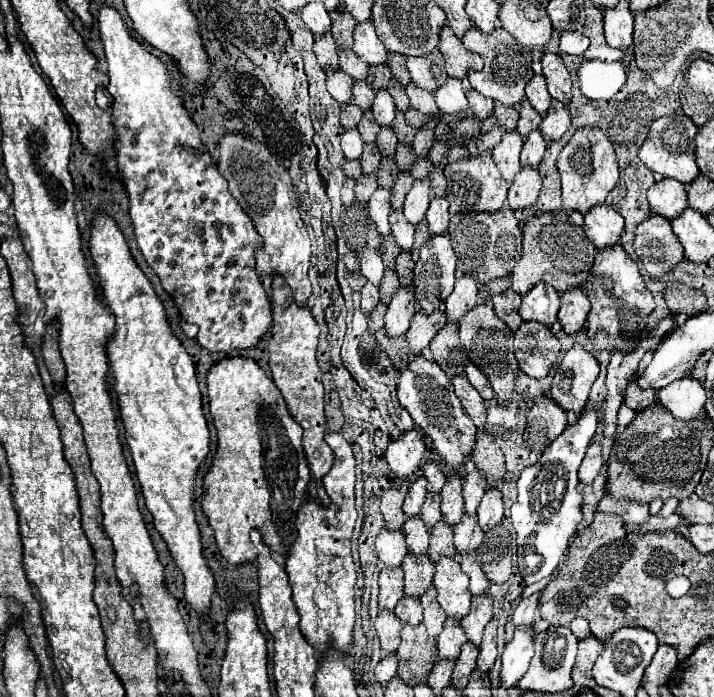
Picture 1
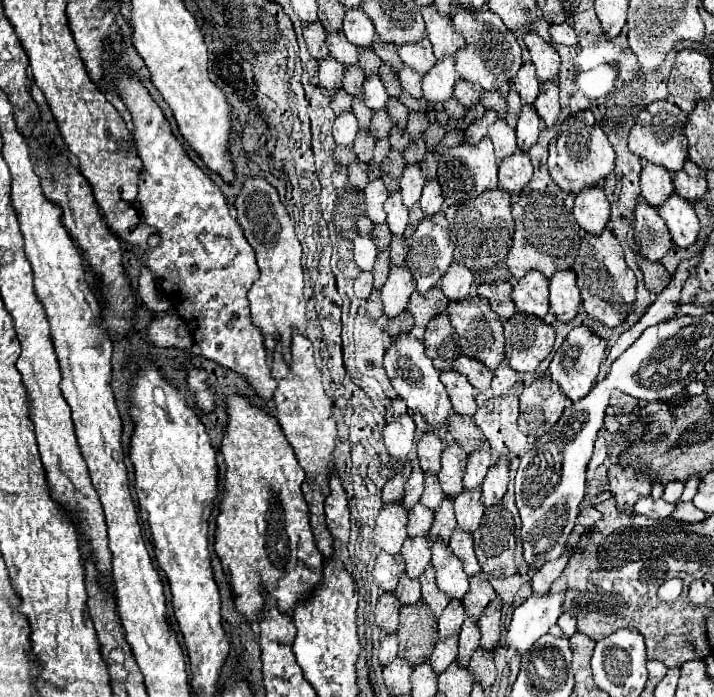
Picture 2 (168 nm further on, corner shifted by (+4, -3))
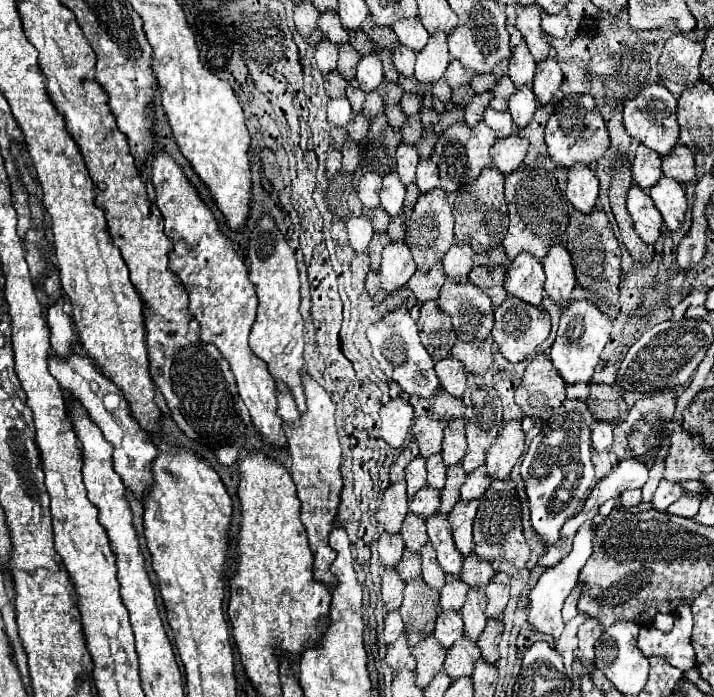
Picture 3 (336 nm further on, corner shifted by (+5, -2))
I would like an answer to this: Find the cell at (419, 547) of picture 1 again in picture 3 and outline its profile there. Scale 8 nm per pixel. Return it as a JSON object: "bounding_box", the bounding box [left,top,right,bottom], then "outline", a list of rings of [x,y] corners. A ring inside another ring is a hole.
{"bounding_box":[409,487,439,519],"outline":[[[431,487],[419,489],[419,493],[415,493],[415,497],[409,501],[409,513],[417,515],[421,519],[435,515],[437,507],[439,507],[439,491],[435,491]]]}

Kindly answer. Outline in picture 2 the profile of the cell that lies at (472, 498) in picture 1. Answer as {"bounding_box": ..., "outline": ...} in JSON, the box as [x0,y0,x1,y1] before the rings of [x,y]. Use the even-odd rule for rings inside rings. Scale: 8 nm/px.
{"bounding_box":[464,444,492,488],"outline":[[[488,444],[474,450],[468,458],[468,466],[466,466],[466,474],[464,474],[464,486],[474,488],[474,486],[482,484],[490,464],[492,464],[492,458],[490,458],[490,446]]]}

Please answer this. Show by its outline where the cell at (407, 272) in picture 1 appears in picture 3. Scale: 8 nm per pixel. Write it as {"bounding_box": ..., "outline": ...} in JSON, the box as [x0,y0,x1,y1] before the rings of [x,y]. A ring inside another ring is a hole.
{"bounding_box":[387,213,405,243],"outline":[[[403,213],[401,215],[397,215],[395,219],[391,219],[391,223],[389,223],[389,229],[387,229],[387,235],[389,235],[389,239],[393,241],[393,243],[399,243],[399,241],[403,241],[403,237],[405,237],[405,217],[403,217]]]}

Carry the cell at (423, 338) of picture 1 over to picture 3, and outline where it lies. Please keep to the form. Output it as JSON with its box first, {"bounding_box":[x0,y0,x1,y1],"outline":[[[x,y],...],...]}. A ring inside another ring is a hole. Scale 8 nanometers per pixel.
{"bounding_box":[407,263,445,305],"outline":[[[435,263],[431,271],[423,273],[423,271],[415,271],[415,275],[409,279],[407,287],[409,291],[417,297],[417,303],[423,305],[427,301],[433,301],[439,297],[439,291],[445,283],[445,273],[443,273],[443,265]]]}

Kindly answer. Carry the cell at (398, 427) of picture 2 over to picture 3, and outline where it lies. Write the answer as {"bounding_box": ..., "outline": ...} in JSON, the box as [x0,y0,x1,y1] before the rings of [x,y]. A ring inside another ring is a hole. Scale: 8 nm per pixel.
{"bounding_box":[381,397,413,447],"outline":[[[405,397],[391,399],[381,407],[381,437],[391,447],[403,447],[413,425],[413,407]]]}

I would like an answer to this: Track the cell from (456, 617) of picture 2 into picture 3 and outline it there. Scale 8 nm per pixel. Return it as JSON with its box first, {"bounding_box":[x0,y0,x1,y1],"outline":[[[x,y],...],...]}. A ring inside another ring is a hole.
{"bounding_box":[441,577,467,611],"outline":[[[447,577],[447,583],[441,593],[441,611],[461,611],[467,597],[467,587],[461,583],[461,579]]]}

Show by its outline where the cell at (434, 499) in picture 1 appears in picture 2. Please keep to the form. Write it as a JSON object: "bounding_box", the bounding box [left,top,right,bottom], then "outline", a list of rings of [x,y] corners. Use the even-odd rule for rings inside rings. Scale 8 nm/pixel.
{"bounding_box":[420,474,444,510],"outline":[[[426,474],[426,488],[424,488],[420,502],[424,502],[424,506],[428,506],[430,510],[436,510],[442,500],[444,500],[444,492],[442,492],[442,486],[438,482],[438,476]]]}

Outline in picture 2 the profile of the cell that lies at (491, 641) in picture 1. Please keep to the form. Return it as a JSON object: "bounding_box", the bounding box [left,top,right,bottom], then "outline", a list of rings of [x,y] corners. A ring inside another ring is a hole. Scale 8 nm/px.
{"bounding_box":[478,596,502,650],"outline":[[[494,596],[494,600],[484,608],[478,624],[480,624],[480,632],[482,632],[482,638],[480,638],[480,644],[482,648],[486,650],[494,650],[500,636],[502,636],[502,598],[500,596]]]}

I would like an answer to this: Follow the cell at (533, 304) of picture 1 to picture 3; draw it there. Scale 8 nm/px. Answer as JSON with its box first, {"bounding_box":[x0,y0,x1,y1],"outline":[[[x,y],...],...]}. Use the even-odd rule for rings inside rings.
{"bounding_box":[505,253,545,307],"outline":[[[519,253],[517,259],[507,267],[505,289],[509,295],[515,295],[521,301],[537,307],[543,301],[543,281],[545,273],[541,263],[529,253]]]}

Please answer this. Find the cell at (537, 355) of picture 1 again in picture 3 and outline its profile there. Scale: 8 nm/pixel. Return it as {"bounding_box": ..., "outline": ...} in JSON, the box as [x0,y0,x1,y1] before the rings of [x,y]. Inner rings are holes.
{"bounding_box":[493,295,551,363],"outline":[[[507,295],[503,305],[495,309],[495,327],[493,327],[493,339],[499,345],[499,351],[503,357],[511,363],[521,363],[529,355],[537,353],[537,347],[543,345],[543,341],[549,337],[551,331],[551,321],[549,313],[543,311],[541,307],[533,307],[513,295]]]}

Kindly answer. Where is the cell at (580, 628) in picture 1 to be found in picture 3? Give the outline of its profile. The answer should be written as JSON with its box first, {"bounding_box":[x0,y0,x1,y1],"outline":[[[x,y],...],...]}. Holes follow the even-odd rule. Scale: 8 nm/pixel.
{"bounding_box":[563,587,579,623],"outline":[[[575,587],[573,593],[567,597],[567,601],[563,605],[563,621],[565,623],[569,623],[577,615],[577,597],[579,597],[579,593],[577,593],[577,587]]]}

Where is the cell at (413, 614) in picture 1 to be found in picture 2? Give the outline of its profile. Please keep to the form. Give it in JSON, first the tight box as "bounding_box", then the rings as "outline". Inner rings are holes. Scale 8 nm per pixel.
{"bounding_box":[396,572,420,606],"outline":[[[406,572],[400,576],[400,582],[396,586],[396,596],[400,598],[402,606],[408,604],[416,604],[416,600],[420,600],[420,582],[418,578],[410,578]]]}

